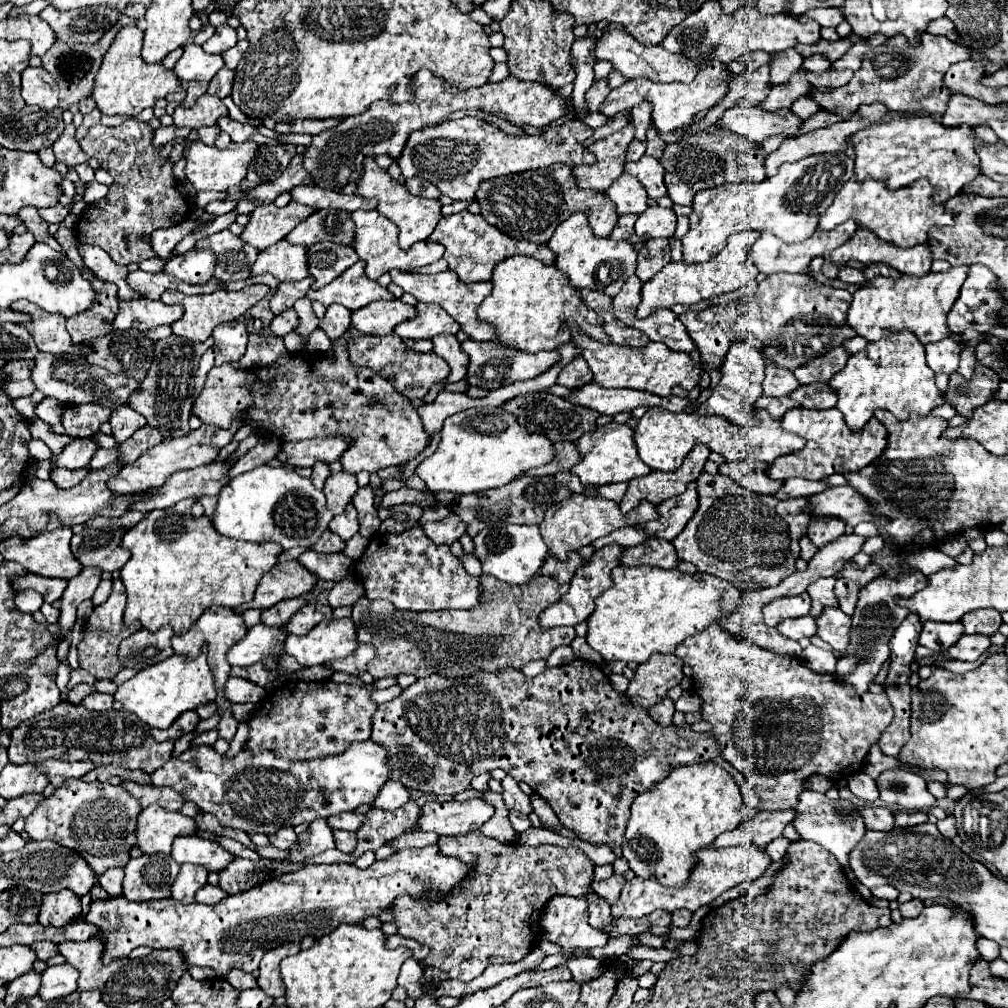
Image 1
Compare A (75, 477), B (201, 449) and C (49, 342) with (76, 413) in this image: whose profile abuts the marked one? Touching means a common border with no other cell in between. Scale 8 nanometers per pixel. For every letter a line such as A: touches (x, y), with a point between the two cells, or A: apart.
A: apart
B: apart
C: apart

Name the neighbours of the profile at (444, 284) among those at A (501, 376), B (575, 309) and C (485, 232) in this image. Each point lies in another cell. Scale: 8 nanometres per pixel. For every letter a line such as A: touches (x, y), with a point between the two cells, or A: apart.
A: touches (481, 340)
B: touches (484, 319)
C: touches (466, 282)

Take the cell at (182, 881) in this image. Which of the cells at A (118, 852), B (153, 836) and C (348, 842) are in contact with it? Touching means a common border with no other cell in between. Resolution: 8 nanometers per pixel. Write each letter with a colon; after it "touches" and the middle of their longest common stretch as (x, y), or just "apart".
A: apart
B: apart
C: apart

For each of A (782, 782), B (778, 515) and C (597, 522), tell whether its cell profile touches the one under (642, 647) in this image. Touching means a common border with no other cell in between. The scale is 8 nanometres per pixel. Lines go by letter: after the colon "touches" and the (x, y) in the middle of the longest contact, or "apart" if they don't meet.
A: touches (693, 634)
B: touches (715, 576)
C: apart

